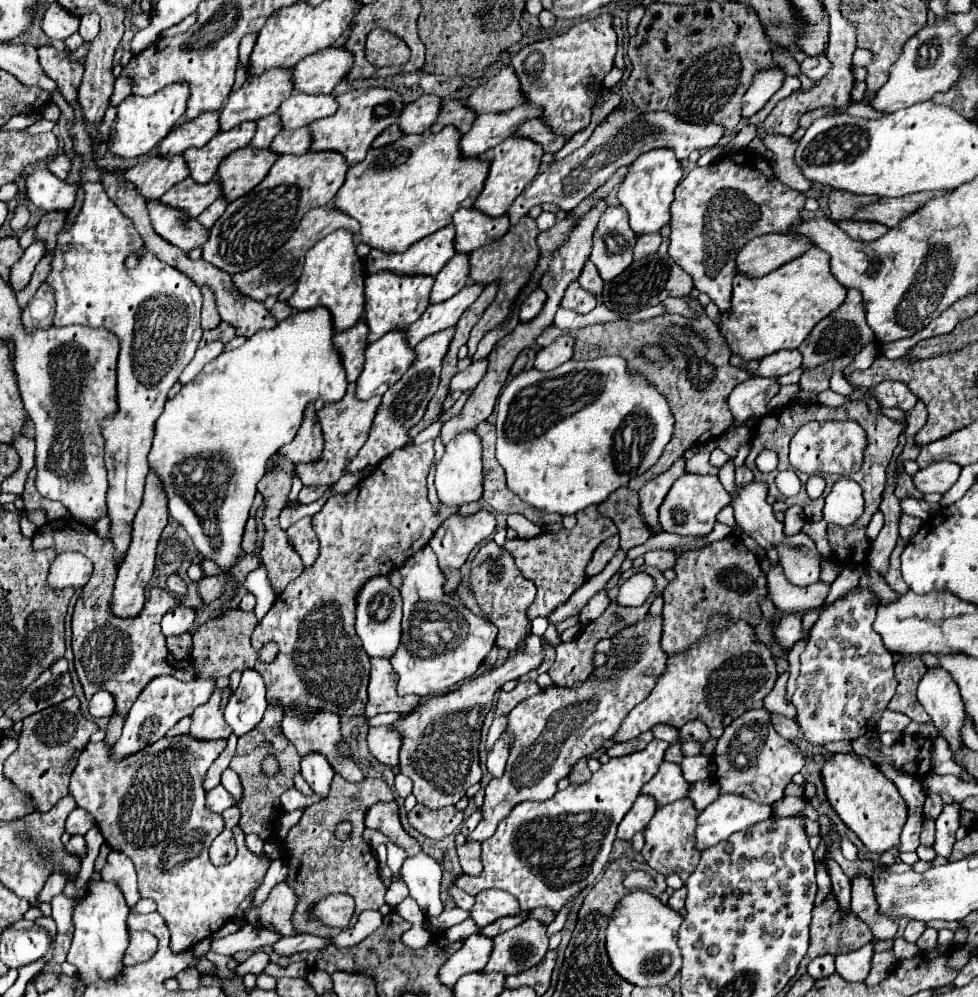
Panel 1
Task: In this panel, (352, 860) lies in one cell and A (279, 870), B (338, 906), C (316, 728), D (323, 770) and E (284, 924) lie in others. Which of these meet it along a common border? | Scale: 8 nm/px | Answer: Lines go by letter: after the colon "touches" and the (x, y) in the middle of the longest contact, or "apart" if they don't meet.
A: touches (288, 870)
B: touches (331, 895)
C: touches (348, 780)
D: touches (329, 788)
E: touches (296, 903)

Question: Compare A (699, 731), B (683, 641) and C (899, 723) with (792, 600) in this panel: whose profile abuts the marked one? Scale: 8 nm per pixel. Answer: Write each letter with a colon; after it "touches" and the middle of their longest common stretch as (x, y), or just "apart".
A: apart
B: touches (766, 585)
C: apart

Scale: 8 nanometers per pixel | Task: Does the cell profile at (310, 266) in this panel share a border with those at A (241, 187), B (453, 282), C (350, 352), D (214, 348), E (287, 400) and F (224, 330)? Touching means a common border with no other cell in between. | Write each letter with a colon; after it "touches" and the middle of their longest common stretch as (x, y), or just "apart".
A: apart
B: apart
C: touches (349, 328)
D: apart
E: touches (320, 307)
F: apart

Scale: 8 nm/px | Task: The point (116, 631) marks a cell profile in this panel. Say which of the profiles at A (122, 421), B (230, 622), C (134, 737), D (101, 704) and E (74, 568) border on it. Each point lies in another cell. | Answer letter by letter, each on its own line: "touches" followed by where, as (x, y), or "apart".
A: touches (113, 552)
B: touches (193, 667)
C: touches (151, 680)
D: touches (108, 692)
E: touches (84, 556)

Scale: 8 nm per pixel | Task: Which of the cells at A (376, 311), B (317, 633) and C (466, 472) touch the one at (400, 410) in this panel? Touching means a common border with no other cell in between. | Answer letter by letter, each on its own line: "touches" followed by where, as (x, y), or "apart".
A: apart
B: touches (391, 454)
C: apart

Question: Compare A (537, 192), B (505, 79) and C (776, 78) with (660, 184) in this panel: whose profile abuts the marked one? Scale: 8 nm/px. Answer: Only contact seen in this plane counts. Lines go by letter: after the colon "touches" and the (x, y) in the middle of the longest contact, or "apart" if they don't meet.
A: touches (657, 148)
B: apart
C: apart

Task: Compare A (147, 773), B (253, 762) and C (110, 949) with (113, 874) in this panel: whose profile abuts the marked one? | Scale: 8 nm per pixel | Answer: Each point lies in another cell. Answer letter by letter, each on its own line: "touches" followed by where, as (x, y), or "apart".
A: touches (133, 867)
B: apart
C: touches (120, 890)

